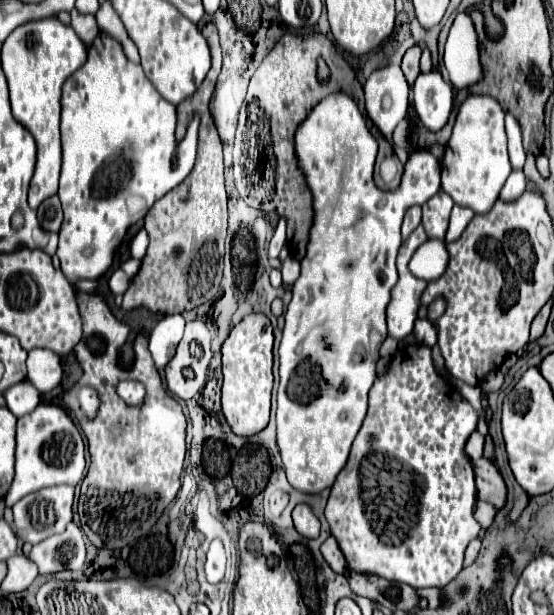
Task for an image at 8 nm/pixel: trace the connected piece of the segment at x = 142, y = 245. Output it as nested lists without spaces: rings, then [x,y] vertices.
[[[141,228],[137,232],[137,236],[131,240],[131,246],[129,246],[129,252],[131,252],[131,258],[135,260],[141,260],[147,252],[147,246],[149,246],[149,236],[145,232],[145,228]]]

